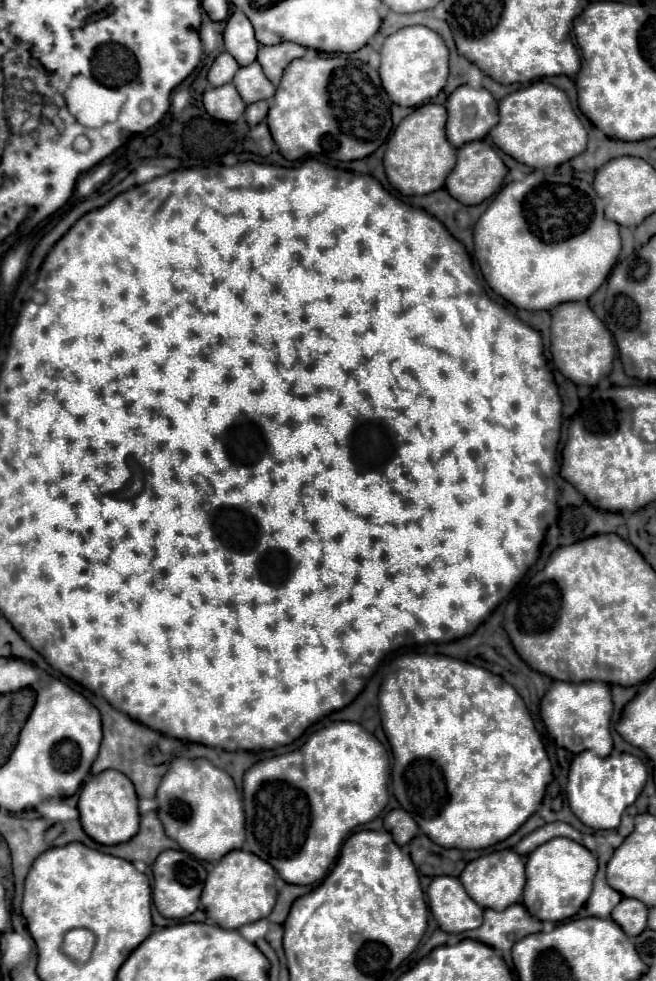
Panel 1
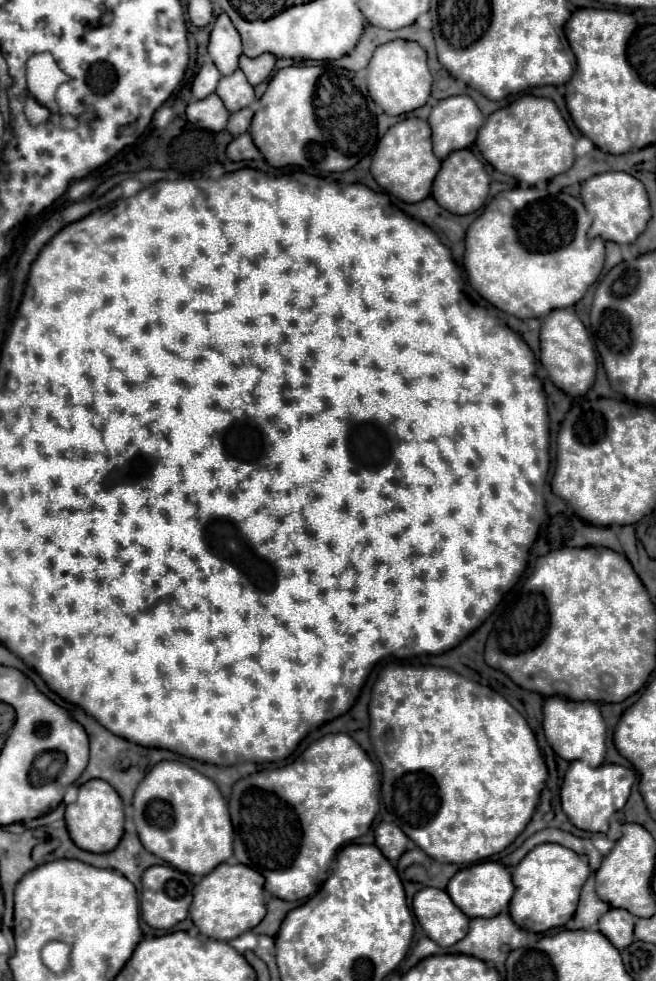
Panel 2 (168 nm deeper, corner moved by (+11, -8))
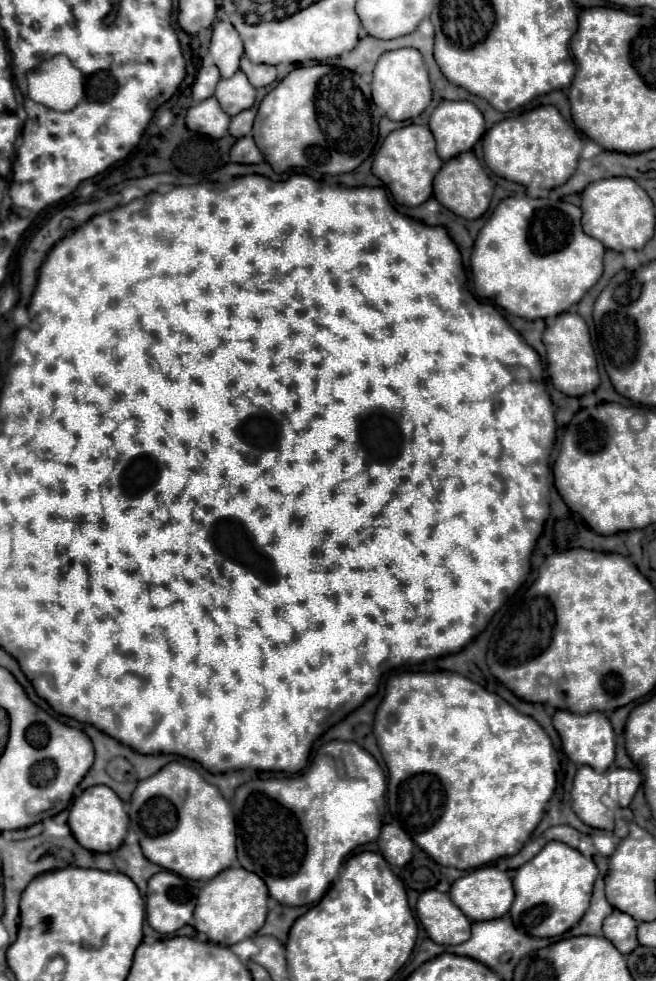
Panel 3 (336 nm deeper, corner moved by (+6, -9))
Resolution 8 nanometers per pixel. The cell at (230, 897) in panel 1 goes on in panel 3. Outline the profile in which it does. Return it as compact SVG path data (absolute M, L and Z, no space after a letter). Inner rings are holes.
M228 868L214 876L214 880L208 880L200 890L194 910L194 928L198 932L204 932L208 940L216 944L232 946L236 942L252 938L262 928L268 914L266 902L268 888L260 876L254 876L254 872L246 872L244 868Z

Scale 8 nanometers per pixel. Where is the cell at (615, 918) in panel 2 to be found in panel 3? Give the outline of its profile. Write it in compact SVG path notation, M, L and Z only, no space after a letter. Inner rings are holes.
M614 910L606 920L604 920L604 936L622 952L628 954L638 946L636 940L636 928L638 922L620 910Z

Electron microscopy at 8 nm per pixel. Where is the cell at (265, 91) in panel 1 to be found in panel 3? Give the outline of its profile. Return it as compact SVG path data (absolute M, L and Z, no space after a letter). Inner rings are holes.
M238 70L232 78L226 78L226 80L222 78L218 82L214 96L226 114L236 116L238 112L254 106L256 90L250 84L250 80L246 80L246 74L242 70Z

